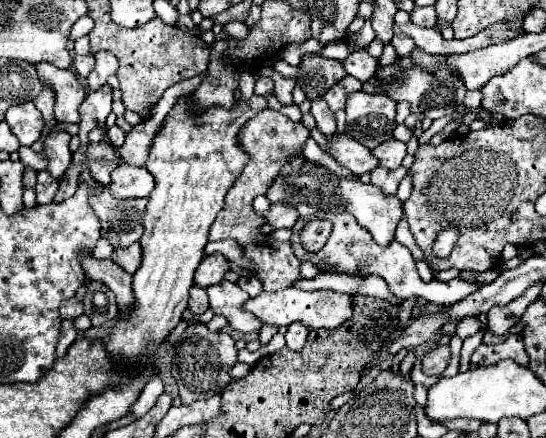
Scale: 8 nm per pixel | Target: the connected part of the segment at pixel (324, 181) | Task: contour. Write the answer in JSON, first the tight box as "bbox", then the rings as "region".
{"bbox":[265,161,403,245],"region":[[[307,161],[301,165],[297,177],[289,177],[289,175],[277,177],[275,183],[271,183],[271,187],[267,189],[265,197],[269,199],[271,205],[285,203],[289,207],[295,207],[299,213],[299,219],[311,217],[313,213],[319,213],[319,211],[323,211],[323,213],[347,211],[359,221],[359,225],[367,227],[373,233],[373,239],[379,245],[389,245],[393,241],[395,227],[403,215],[401,201],[397,197],[387,197],[375,185],[365,185],[359,179],[337,177],[327,167],[323,167],[319,163],[307,163]]]}

